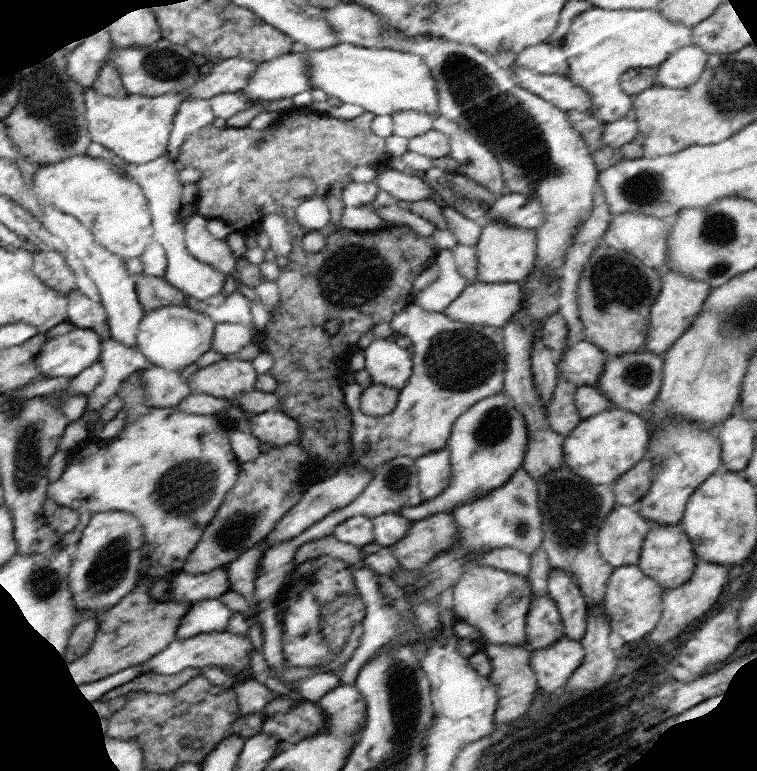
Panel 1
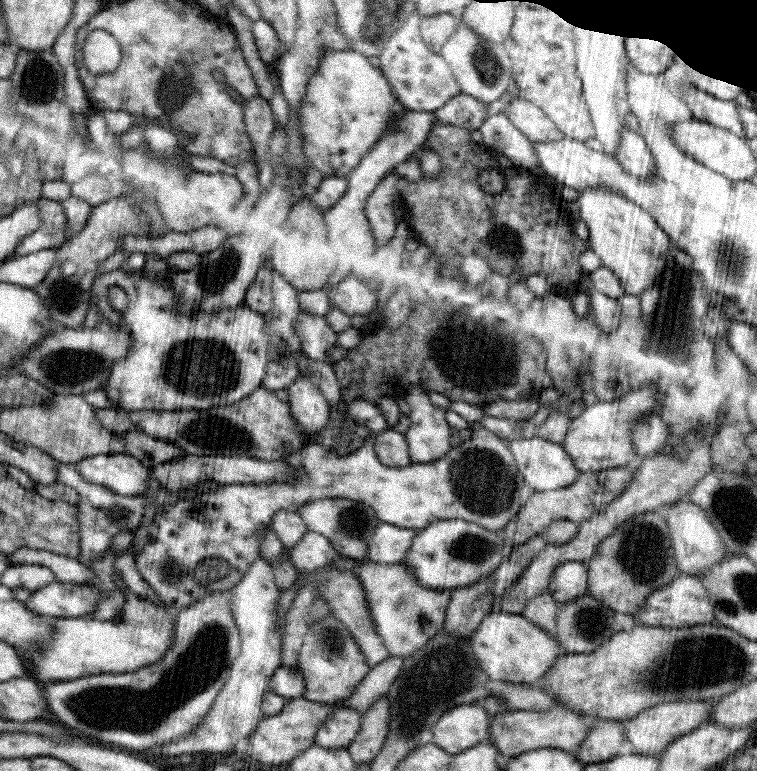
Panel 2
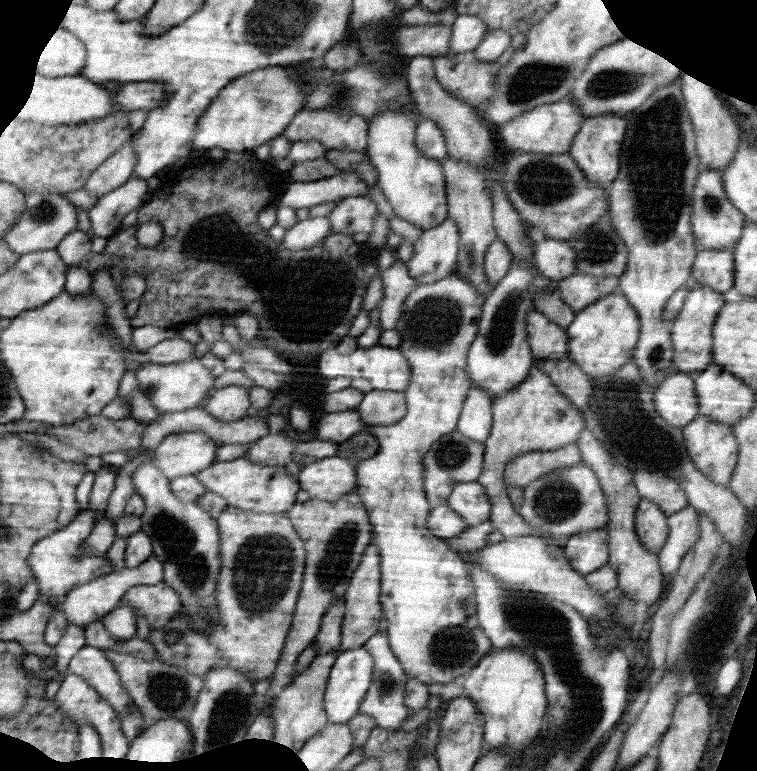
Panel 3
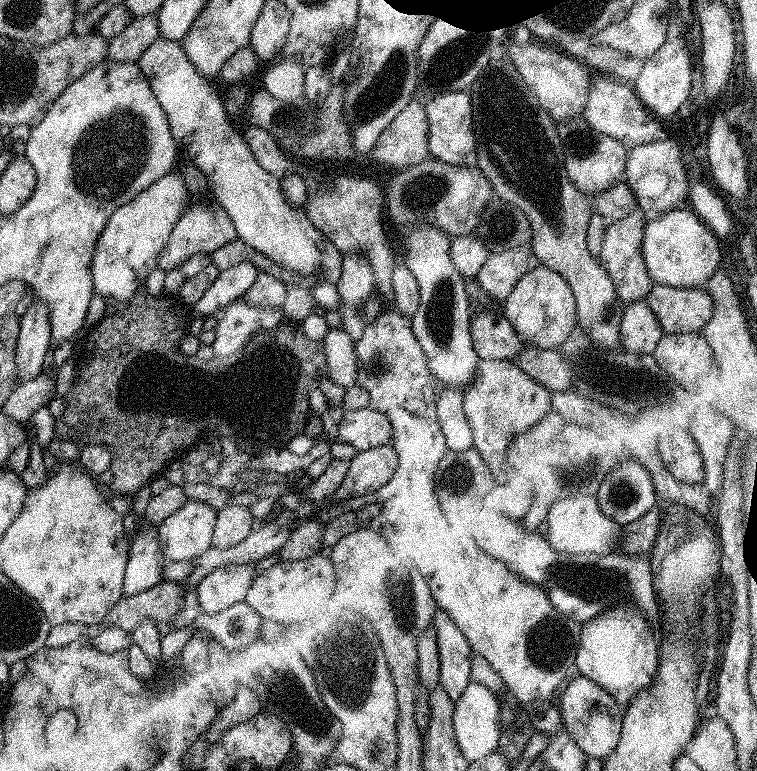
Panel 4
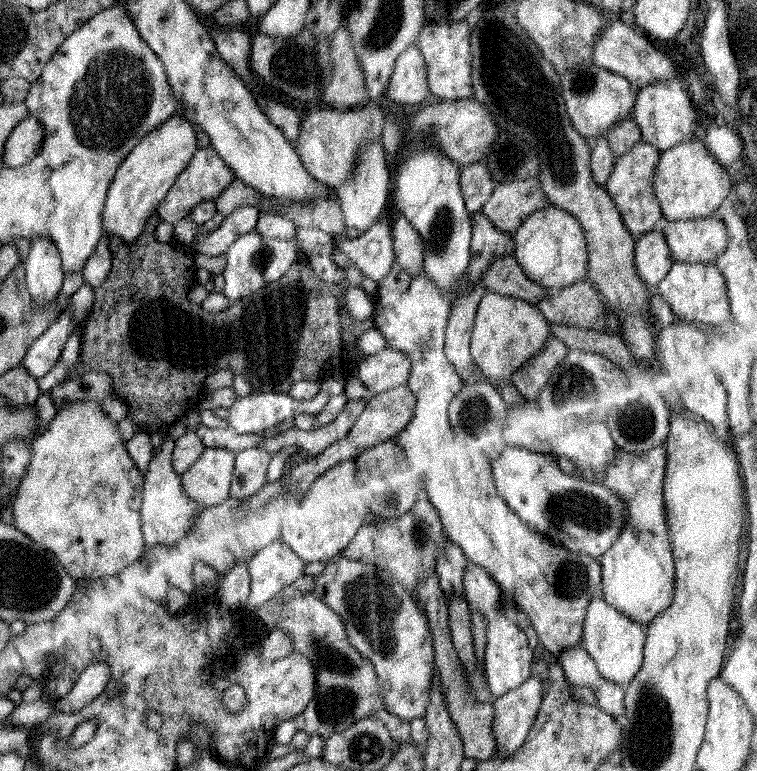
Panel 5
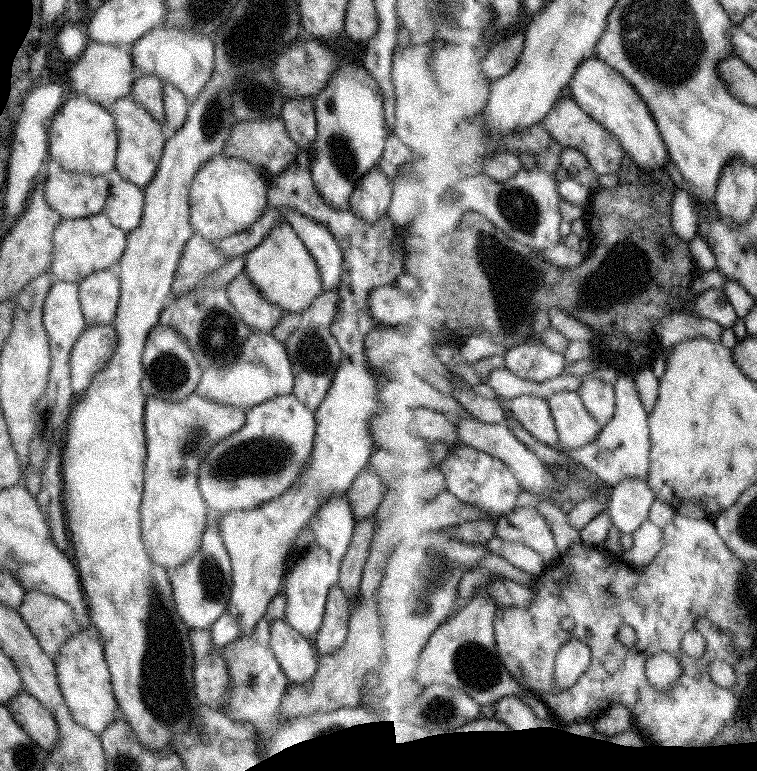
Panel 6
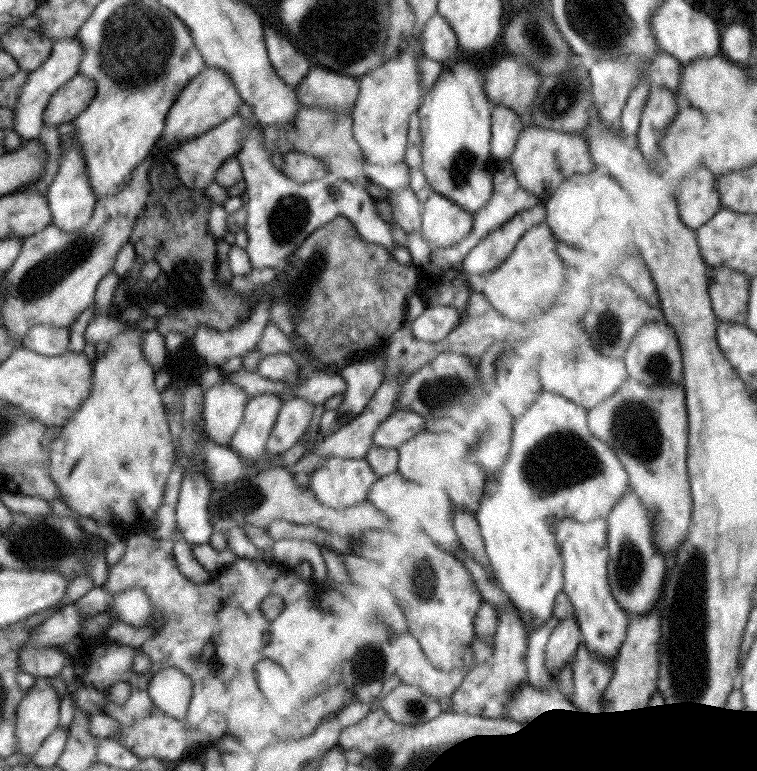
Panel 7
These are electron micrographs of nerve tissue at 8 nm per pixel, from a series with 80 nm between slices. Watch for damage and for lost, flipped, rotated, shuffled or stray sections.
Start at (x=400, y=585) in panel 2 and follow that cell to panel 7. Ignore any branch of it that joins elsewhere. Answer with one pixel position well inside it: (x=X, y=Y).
(x=524, y=285)

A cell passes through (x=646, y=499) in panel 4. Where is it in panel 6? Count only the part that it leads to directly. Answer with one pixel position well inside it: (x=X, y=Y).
(x=171, y=370)

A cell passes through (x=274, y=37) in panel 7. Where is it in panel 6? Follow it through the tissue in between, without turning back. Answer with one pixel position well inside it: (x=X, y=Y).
(x=505, y=54)

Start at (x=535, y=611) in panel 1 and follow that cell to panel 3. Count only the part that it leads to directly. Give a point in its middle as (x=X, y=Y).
(x=651, y=523)

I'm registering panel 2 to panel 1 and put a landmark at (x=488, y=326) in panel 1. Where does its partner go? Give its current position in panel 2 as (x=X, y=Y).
(x=526, y=480)

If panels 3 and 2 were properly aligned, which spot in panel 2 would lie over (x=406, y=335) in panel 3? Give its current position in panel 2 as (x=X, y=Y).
(x=463, y=456)

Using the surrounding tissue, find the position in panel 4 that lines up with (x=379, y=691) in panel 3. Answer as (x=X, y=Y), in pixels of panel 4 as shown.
(x=504, y=715)

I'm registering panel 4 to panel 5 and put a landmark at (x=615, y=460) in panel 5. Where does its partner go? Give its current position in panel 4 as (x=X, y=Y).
(x=596, y=528)

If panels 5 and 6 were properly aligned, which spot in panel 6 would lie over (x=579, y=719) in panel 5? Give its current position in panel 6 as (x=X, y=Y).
(x=237, y=671)

